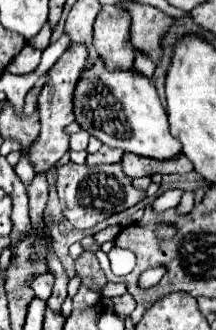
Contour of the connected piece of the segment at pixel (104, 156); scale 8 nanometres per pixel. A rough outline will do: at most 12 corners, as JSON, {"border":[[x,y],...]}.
{"border":[[102,146],[88,154],[86,164],[114,164],[124,156],[122,150]]}

